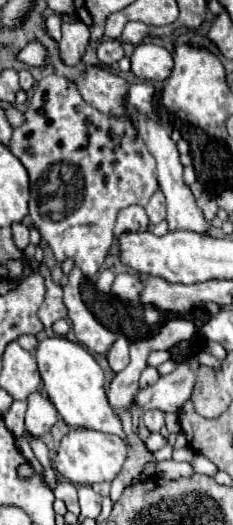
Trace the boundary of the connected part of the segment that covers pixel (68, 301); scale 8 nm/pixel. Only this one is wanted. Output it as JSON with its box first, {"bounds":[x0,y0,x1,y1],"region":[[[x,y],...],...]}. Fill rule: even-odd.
{"bounds":[64,268,116,354],"region":[[[72,268],[68,274],[68,284],[64,286],[64,304],[68,308],[68,318],[72,320],[74,334],[82,346],[86,346],[90,352],[106,354],[110,344],[116,340],[116,334],[108,332],[84,306],[82,296],[80,296],[80,282],[82,282],[82,272],[80,268]]]}

